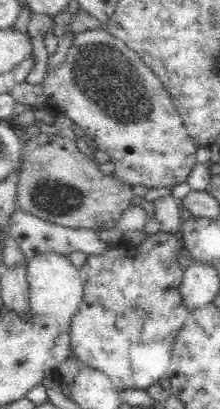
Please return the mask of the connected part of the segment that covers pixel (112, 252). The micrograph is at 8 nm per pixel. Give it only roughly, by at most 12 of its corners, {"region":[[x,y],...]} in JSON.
{"region":[[175,232],[89,253],[75,358],[166,377],[189,316]]}

